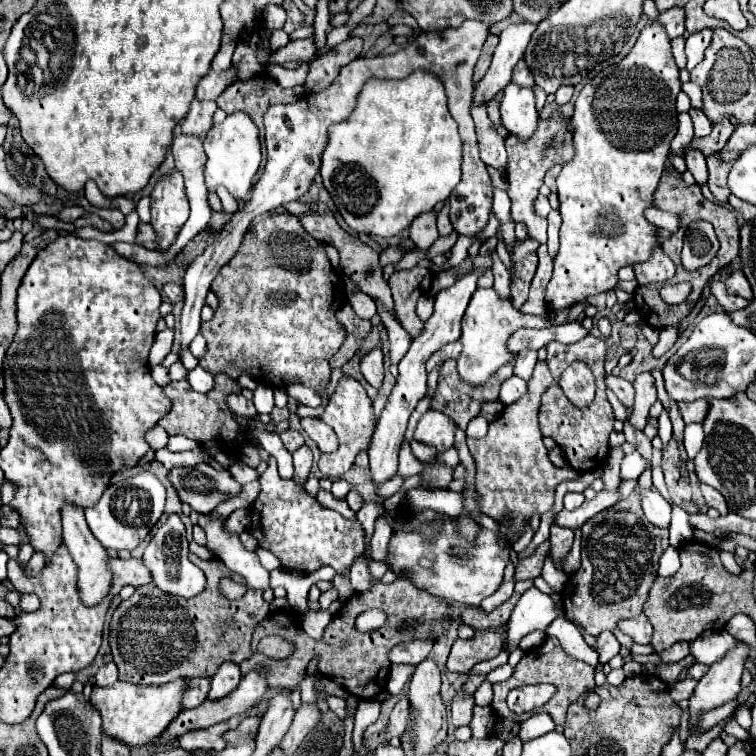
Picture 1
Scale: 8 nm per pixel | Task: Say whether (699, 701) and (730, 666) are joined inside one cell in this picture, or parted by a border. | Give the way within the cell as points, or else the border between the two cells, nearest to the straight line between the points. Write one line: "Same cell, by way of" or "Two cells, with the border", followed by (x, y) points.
Same cell, by way of (716, 686)

